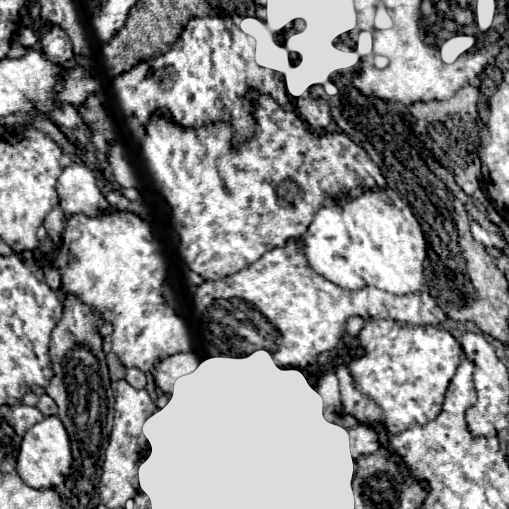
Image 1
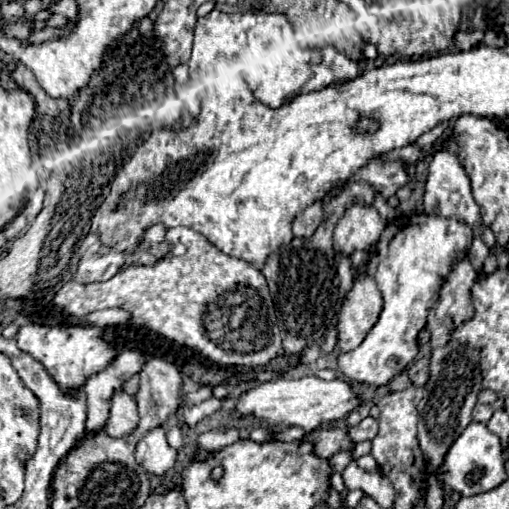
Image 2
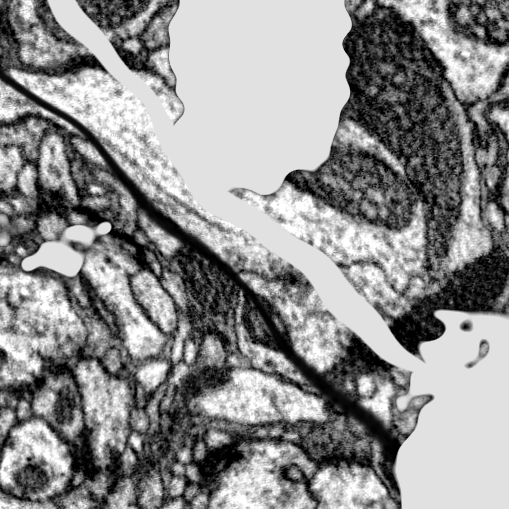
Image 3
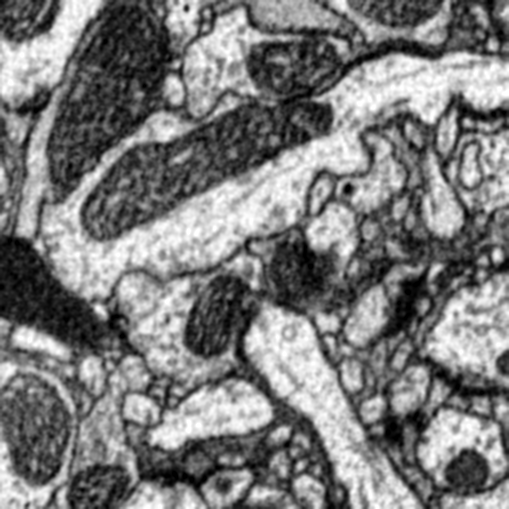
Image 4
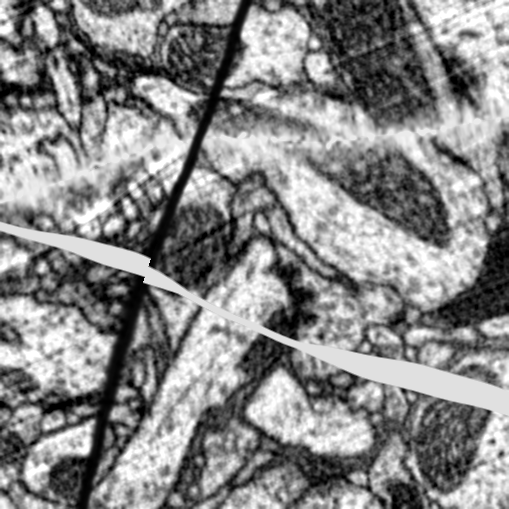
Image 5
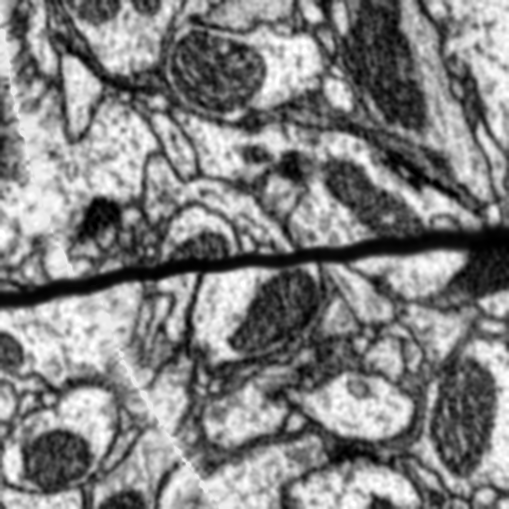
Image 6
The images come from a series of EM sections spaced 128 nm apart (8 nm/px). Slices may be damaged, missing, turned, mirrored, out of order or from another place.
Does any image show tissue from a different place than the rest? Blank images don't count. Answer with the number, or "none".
none

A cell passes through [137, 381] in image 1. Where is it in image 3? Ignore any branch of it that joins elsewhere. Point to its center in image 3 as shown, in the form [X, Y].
[112, 360]

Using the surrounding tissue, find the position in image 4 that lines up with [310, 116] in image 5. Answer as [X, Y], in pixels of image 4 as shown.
[181, 134]

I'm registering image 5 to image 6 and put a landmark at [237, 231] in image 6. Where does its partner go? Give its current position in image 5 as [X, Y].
[242, 194]

